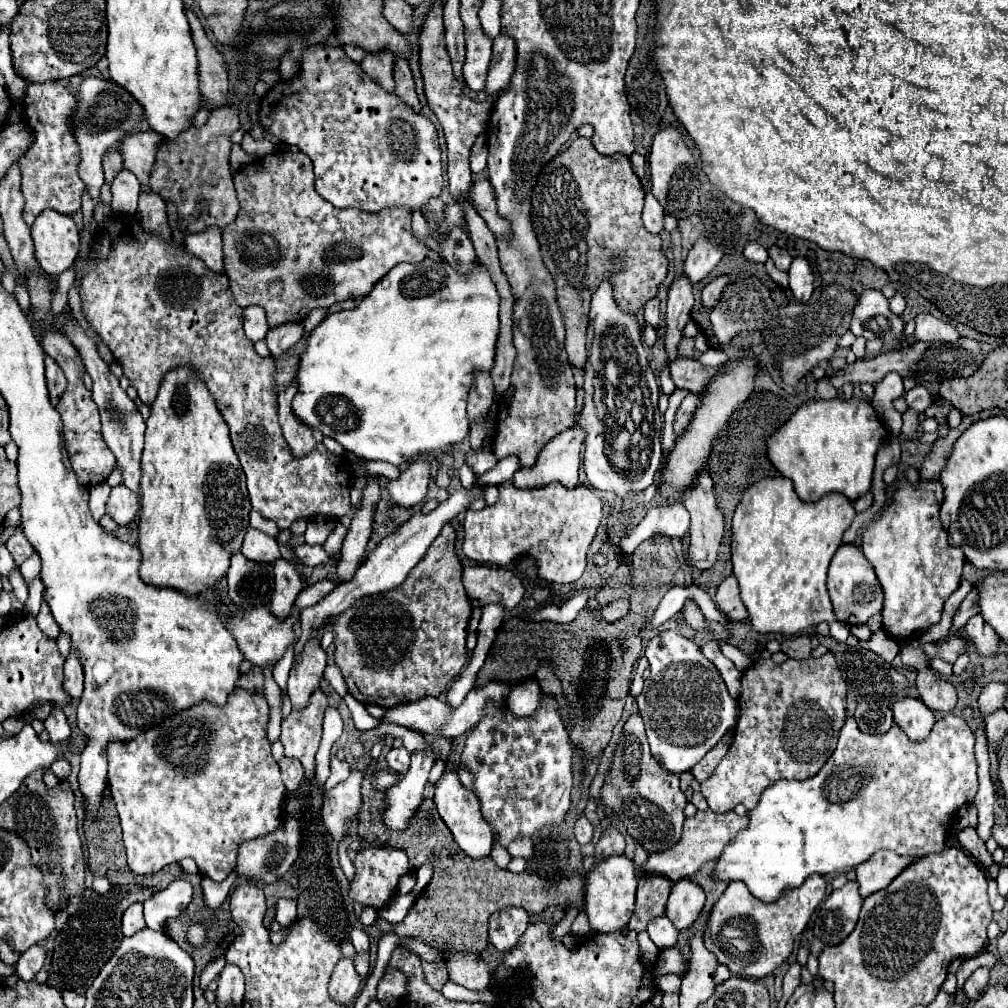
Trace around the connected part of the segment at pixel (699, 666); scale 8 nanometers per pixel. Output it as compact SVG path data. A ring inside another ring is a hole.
M664 630L654 636L646 646L646 658L650 662L650 678L644 682L642 694L636 698L638 710L644 718L646 736L650 742L652 756L670 772L682 774L692 770L726 734L728 728L736 726L738 704L730 698L724 680L720 678L716 666L702 656L700 648L674 630Z

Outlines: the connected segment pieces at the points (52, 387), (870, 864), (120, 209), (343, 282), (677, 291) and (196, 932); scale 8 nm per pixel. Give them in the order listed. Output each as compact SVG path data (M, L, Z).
M46 356L46 370L48 370L48 392L50 392L50 402L52 404L58 404L58 400L62 398L64 394L64 388L66 388L66 376L62 372L62 368L50 358Z
M880 850L864 864L858 864L856 882L860 886L860 896L866 898L878 890L884 890L910 862L910 856L898 856L896 852Z
M122 170L112 182L112 208L116 214L128 216L138 208L138 182L128 170Z
M272 152L248 166L244 166L240 172L234 174L234 184L236 184L236 192L238 192L238 200L240 200L240 210L238 210L238 218L226 226L222 230L222 240L224 240L224 268L226 268L226 276L230 278L230 288L234 294L234 300L240 308L248 308L252 304L262 306L266 310L268 316L268 324L270 328L276 328L280 324L286 322L302 322L310 310L314 308L330 308L334 302L344 302L348 298L358 298L358 296L366 296L372 286L384 276L388 274L388 270L392 270L398 264L404 262L420 262L428 256L430 248L424 240L416 238L412 232L412 212L408 212L406 208L384 208L380 212L362 212L358 208L334 208L330 202L326 202L314 188L314 172L312 172L312 162L308 160L306 154L302 152Z
M682 272L674 278L670 290L668 290L668 308L666 308L666 348L668 358L678 358L676 348L682 338L682 330L686 322L690 320L690 310L694 306L694 294L692 284L688 276Z
M192 926L188 930L188 940L194 944L194 946L202 946L206 942L206 930L204 926Z

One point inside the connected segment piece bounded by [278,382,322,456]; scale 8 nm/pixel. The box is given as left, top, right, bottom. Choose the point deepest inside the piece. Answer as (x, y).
(301, 439)

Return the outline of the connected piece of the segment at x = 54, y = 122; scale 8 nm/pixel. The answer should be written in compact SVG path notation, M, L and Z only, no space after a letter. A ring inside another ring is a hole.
M58 82L30 84L26 90L24 106L26 106L24 122L34 132L34 144L20 158L22 194L26 198L24 220L26 224L32 224L36 216L46 208L52 208L60 214L72 214L80 210L80 198L86 186L78 176L78 160L80 160L78 146L70 134L72 132L70 114L76 108L74 92Z

